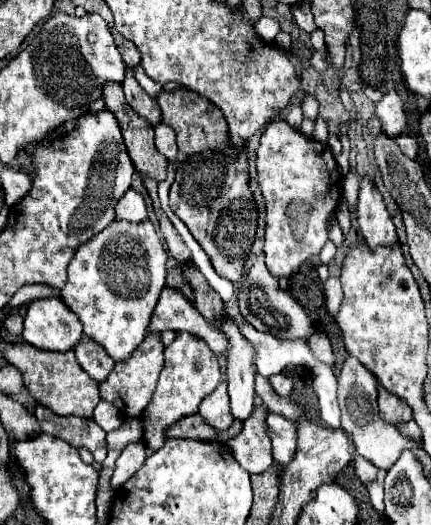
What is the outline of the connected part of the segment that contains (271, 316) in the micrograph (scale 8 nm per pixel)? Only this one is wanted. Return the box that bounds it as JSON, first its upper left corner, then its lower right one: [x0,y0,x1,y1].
[238,252,314,340]

